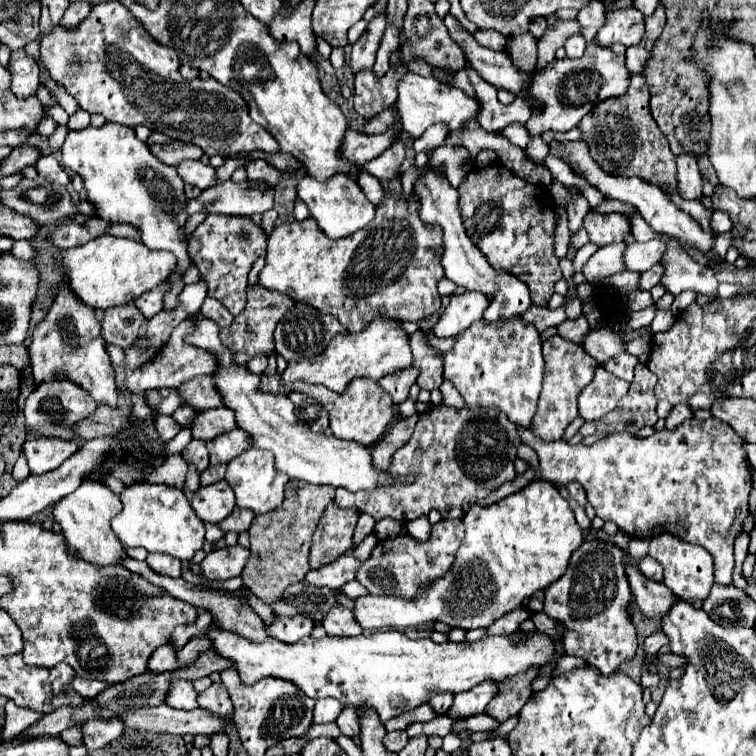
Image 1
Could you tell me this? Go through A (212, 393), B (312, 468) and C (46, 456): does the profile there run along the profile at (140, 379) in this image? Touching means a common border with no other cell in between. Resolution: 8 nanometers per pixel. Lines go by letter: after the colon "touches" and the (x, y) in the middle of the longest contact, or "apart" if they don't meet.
A: touches (195, 377)
B: touches (201, 347)
C: apart

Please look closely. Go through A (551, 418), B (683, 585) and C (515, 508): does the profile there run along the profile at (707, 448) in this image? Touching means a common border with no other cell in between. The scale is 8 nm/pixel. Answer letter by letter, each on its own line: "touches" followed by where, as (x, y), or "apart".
A: touches (541, 439)
B: touches (691, 543)
C: touches (550, 482)

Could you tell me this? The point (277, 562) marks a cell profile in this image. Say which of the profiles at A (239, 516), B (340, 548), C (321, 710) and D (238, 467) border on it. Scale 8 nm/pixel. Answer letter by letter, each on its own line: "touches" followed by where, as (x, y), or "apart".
A: touches (251, 523)
B: touches (313, 533)
C: apart
D: touches (279, 505)

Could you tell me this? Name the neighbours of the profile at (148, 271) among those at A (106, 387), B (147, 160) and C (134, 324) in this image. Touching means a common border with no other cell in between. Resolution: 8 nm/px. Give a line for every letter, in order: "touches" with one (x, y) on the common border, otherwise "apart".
A: touches (80, 298)
B: touches (163, 250)
C: touches (112, 306)

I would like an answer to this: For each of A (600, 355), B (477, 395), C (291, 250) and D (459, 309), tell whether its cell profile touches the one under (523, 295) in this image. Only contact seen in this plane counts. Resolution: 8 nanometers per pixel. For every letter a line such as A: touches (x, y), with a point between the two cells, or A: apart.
A: apart
B: touches (501, 319)
C: touches (432, 223)
D: touches (477, 291)

